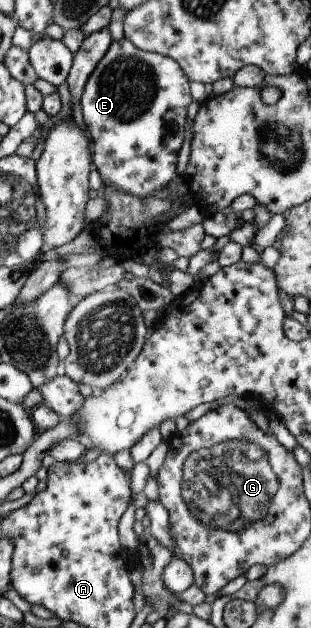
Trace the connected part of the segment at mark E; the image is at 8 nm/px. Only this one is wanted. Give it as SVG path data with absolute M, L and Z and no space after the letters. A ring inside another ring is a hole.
M123 37L120 40L111 41L109 48L105 51L105 54L99 59L99 62L95 65L95 68L91 70L87 82L83 88L83 92L80 98L81 106L81 116L86 126L87 130L90 132L90 138L93 146L93 151L91 155L91 161L95 170L99 173L99 178L101 178L101 186L113 186L115 190L119 192L127 192L129 194L135 194L137 198L147 198L151 194L161 190L163 186L166 186L168 182L176 175L175 173L175 163L177 162L176 156L181 146L181 141L183 140L183 130L189 123L185 110L191 102L191 95L189 92L189 81L187 77L183 74L179 65L167 56L163 56L157 53L147 52L135 48L127 38Z

